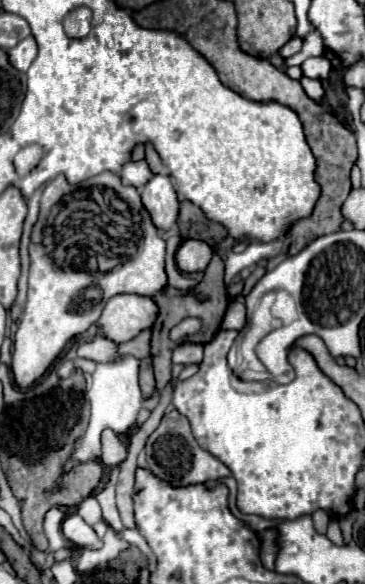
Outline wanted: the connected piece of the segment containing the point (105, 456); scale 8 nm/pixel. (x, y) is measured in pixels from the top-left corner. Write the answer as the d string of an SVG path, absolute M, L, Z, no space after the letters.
M112 431L102 433L102 465L110 469L118 467L126 459L126 453L126 445L118 435L114 435Z

